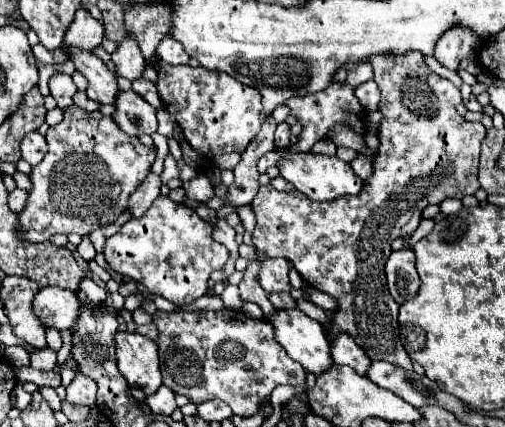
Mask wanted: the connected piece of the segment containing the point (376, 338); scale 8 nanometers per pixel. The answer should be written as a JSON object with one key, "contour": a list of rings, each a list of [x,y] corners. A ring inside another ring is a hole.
{"contour":[[[414,52],[414,54],[406,54],[406,58],[386,58],[384,56],[378,56],[378,58],[370,58],[370,64],[374,68],[374,82],[378,84],[380,88],[380,102],[378,102],[378,110],[382,114],[382,120],[380,120],[380,126],[378,126],[378,140],[380,140],[380,146],[374,154],[374,162],[372,162],[372,176],[364,182],[364,188],[360,190],[360,194],[356,196],[342,196],[342,198],[336,198],[332,202],[314,202],[310,198],[306,198],[302,192],[298,190],[292,190],[292,192],[278,192],[274,190],[270,184],[268,186],[260,186],[252,206],[254,206],[254,214],[256,214],[256,228],[252,232],[252,242],[254,246],[266,254],[266,256],[282,256],[286,258],[288,262],[292,262],[292,266],[300,272],[300,276],[316,290],[320,292],[326,292],[328,296],[332,296],[336,302],[338,302],[338,308],[334,310],[336,314],[332,316],[332,322],[328,326],[328,340],[332,344],[334,336],[346,332],[354,338],[354,342],[368,354],[370,360],[384,360],[384,362],[390,362],[394,366],[400,366],[404,370],[412,370],[412,360],[410,356],[406,354],[404,346],[400,344],[400,334],[398,334],[398,304],[394,302],[394,298],[390,296],[388,292],[388,286],[386,286],[386,276],[384,276],[384,264],[386,264],[386,258],[390,256],[390,242],[396,240],[398,236],[402,234],[410,234],[418,228],[420,224],[420,218],[422,218],[422,210],[428,206],[428,204],[440,204],[446,196],[450,198],[464,198],[466,194],[474,194],[476,190],[480,190],[480,182],[478,182],[478,156],[480,156],[480,144],[482,140],[486,138],[486,128],[480,124],[480,122],[466,122],[458,112],[456,112],[456,104],[462,102],[460,98],[460,90],[450,82],[450,80],[444,80],[440,78],[438,74],[434,74],[426,62],[424,62],[424,56]],[[426,82],[438,82],[438,94],[436,92],[430,92],[430,90],[424,90]]]}

